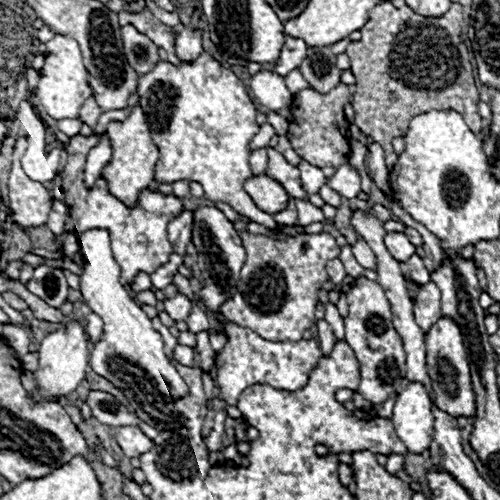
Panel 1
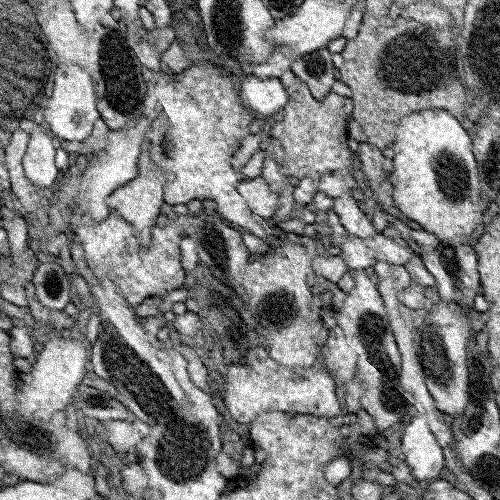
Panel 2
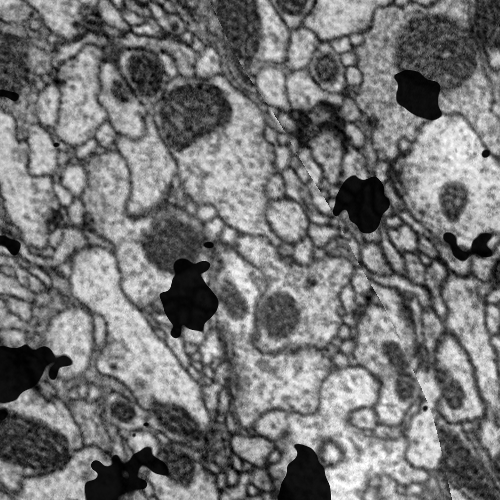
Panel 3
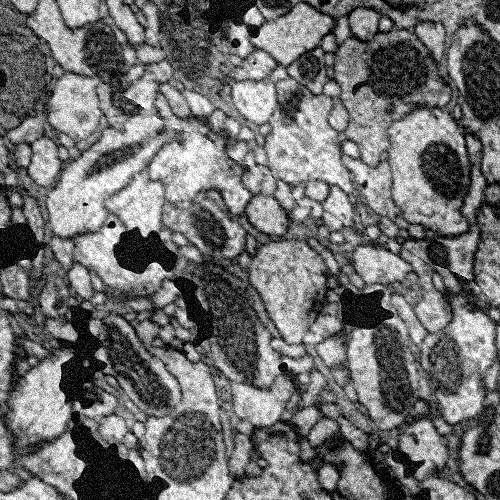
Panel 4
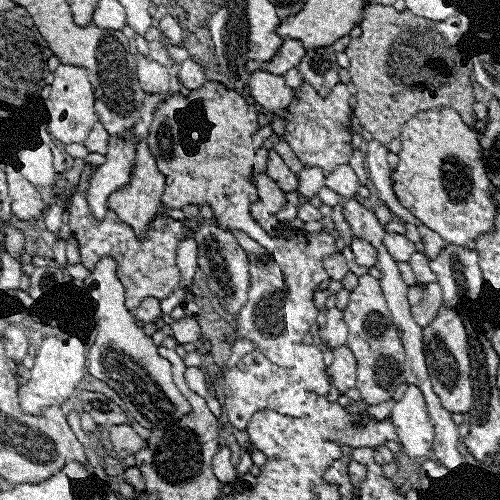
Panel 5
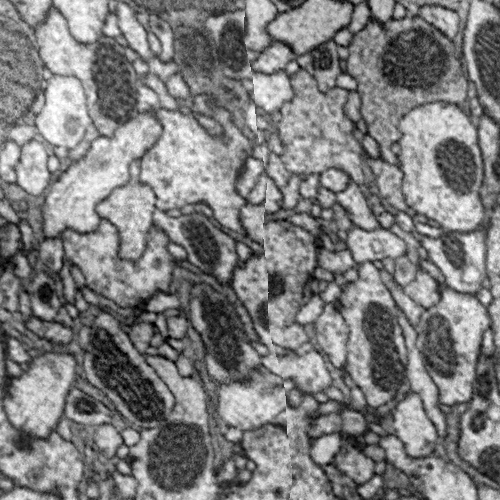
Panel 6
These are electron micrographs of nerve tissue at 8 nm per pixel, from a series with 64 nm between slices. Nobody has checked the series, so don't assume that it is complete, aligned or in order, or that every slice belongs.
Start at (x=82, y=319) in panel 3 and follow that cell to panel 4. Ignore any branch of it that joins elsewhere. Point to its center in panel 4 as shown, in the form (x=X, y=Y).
(x=41, y=404)

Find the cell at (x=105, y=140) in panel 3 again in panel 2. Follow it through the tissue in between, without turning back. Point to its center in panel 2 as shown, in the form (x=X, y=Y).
(x=94, y=144)

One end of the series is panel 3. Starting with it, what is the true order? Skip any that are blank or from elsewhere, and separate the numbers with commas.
3, 1, 5, 2, 6, 4

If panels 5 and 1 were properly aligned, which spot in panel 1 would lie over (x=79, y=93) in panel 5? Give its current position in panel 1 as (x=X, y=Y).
(x=69, y=69)

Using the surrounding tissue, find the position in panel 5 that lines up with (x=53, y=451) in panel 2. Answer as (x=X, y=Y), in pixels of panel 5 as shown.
(x=50, y=454)

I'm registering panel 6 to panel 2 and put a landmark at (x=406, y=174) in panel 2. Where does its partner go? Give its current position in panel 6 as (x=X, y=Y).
(x=413, y=168)

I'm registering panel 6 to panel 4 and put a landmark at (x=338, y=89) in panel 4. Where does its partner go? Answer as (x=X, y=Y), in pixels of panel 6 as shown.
(x=349, y=81)

